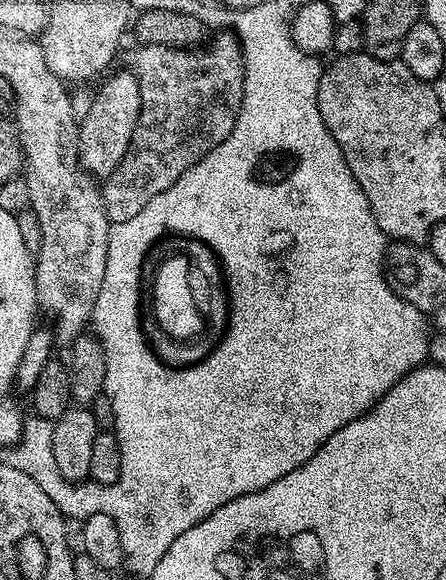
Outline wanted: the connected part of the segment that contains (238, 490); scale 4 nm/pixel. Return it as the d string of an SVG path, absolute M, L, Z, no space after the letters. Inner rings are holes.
M248 18L248 22L244 22L244 26L248 26L248 30L244 30L244 36L238 40L246 61L244 95L240 105L240 115L230 132L230 136L226 136L226 140L222 140L222 144L215 146L211 152L197 160L186 172L182 172L182 176L178 176L178 180L174 180L174 184L170 184L170 188L166 188L166 192L158 192L158 196L154 196L154 200L150 200L146 204L146 208L142 208L142 212L138 212L138 216L130 216L130 220L117 222L108 231L106 276L102 276L102 288L98 292L98 300L92 309L90 326L100 343L100 348L103 350L104 359L106 360L104 393L107 394L110 404L114 408L114 420L116 421L114 433L120 441L120 451L122 452L122 472L120 473L120 478L109 486L99 486L97 482L88 480L83 484L76 484L76 494L68 494L68 490L60 490L60 494L52 494L50 498L50 500L54 500L56 507L64 515L65 519L68 520L72 520L72 518L83 520L91 514L110 515L110 517L115 519L120 529L125 555L129 559L137 558L140 562L148 562L147 564L159 562L160 557L170 548L170 544L174 544L174 540L178 540L178 536L182 536L182 532L194 528L194 524L198 524L203 518L210 516L218 508L222 508L222 504L234 500L240 494L249 494L255 490L266 488L270 484L274 484L282 476L294 472L299 466L303 466L305 462L310 461L322 448L322 444L326 444L326 440L330 440L330 436L334 436L334 432L338 432L346 424L350 424L355 418L359 418L361 414L367 414L392 386L395 386L397 382L407 377L412 370L425 365L428 358L430 326L428 330L423 316L420 315L419 308L414 303L407 302L404 298L399 298L392 291L391 284L384 279L384 241L386 241L386 235L374 220L366 192L361 188L359 178L352 173L351 168L348 166L348 161L344 157L344 149L340 147L331 131L328 130L318 106L316 97L318 96L320 78L317 75L317 69L322 65L321 59L313 56L311 53L304 53L303 50L300 50L288 34L280 38L280 34L276 34L276 30L272 30L272 26L256 26L256 22L252 22L252 18ZM275 426L277 434L276 446L280 449L276 454L277 462L255 462L252 458L256 458L260 454L260 450L256 446L262 445L264 438L271 436L272 429ZM240 441L244 441L248 446L239 446L236 442Z

